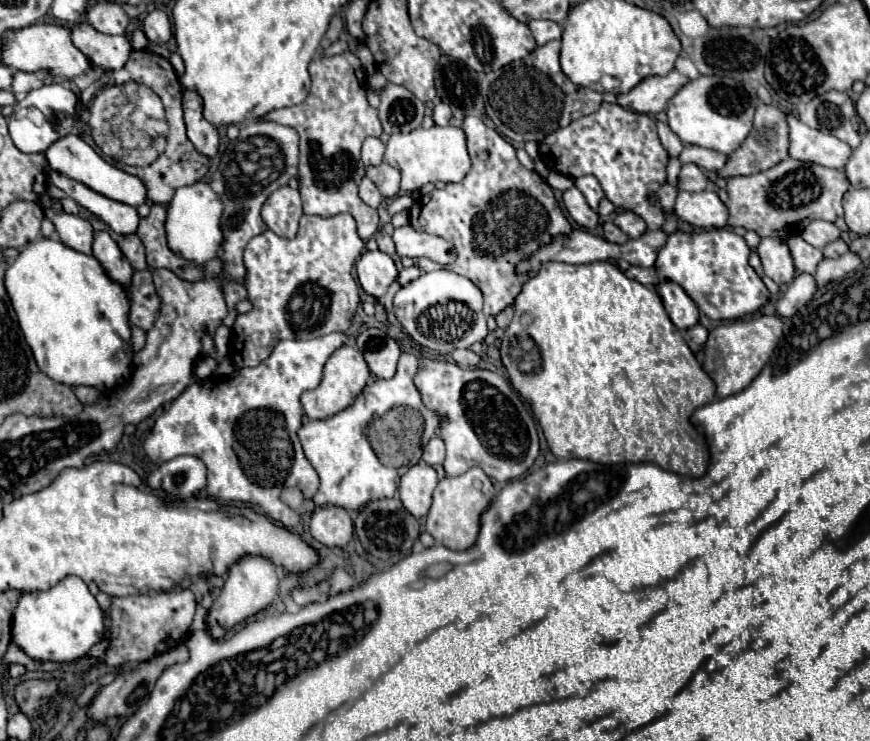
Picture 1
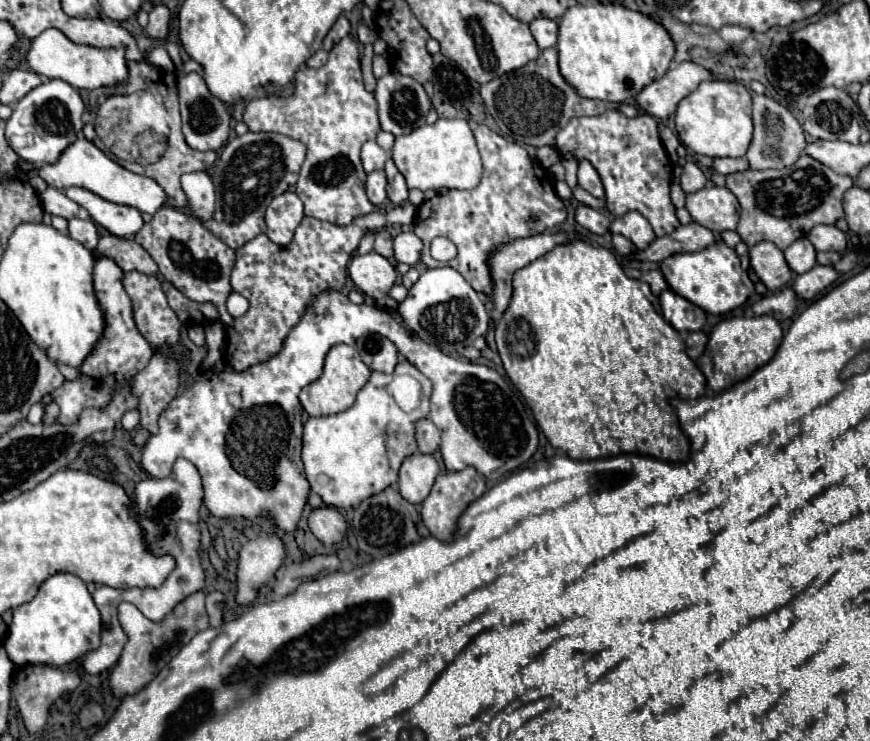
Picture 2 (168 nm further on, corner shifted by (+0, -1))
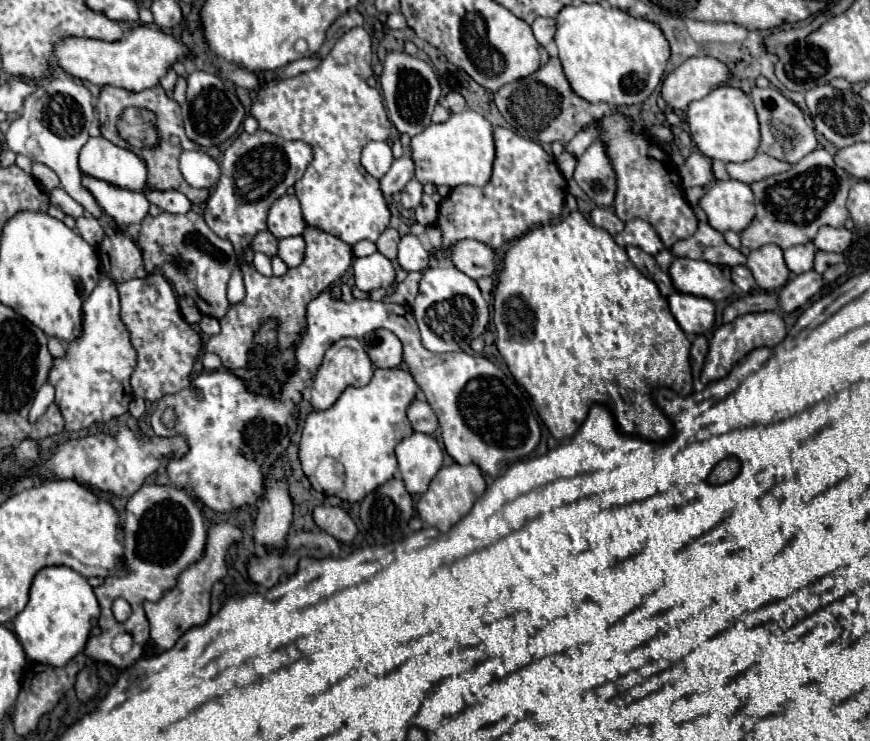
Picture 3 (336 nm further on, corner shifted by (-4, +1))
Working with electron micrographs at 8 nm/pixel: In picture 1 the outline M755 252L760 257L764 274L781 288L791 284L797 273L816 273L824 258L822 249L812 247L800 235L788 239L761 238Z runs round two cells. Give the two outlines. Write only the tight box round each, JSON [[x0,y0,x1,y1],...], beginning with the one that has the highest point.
[[787,235,824,274],[755,236,797,288]]

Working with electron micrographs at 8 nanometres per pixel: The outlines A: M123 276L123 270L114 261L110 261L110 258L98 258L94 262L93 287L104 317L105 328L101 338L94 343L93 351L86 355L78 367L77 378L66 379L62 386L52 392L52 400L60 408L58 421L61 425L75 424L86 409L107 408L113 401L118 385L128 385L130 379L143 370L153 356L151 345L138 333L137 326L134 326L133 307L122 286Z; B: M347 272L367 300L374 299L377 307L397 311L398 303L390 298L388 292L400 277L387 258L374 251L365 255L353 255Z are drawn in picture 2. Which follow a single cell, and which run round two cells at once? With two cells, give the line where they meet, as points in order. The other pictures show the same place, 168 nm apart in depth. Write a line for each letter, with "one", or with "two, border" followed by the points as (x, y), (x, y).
A: one
B: one

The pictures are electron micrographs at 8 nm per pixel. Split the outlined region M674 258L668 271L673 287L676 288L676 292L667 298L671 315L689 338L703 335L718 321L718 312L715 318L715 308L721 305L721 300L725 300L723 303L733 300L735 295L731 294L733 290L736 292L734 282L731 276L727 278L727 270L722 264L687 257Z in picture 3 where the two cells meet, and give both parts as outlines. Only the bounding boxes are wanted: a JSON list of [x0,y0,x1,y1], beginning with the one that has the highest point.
[[669,257,736,305],[667,291,718,338]]

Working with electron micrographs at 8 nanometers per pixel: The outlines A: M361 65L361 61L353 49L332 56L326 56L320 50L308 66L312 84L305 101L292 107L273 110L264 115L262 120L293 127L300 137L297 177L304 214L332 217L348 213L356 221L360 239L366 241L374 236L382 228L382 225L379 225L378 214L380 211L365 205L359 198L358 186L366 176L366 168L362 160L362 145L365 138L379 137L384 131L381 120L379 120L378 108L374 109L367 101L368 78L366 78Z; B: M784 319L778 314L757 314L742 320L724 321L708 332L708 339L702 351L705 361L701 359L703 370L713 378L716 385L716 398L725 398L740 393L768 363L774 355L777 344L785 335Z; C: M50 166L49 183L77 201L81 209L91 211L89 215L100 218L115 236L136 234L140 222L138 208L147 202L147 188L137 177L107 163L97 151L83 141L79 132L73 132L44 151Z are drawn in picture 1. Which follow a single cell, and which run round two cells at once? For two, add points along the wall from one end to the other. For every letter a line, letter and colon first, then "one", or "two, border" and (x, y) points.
A: one
B: one
C: two, border (50, 170), (56, 170), (110, 198), (136, 207)

